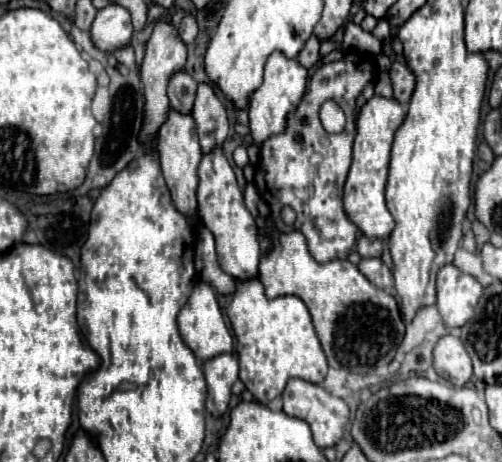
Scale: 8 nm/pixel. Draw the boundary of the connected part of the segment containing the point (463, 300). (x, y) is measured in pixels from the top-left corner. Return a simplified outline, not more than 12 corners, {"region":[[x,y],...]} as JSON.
{"region":[[446,264],[436,306],[448,328],[464,326],[482,296],[480,282]]}

